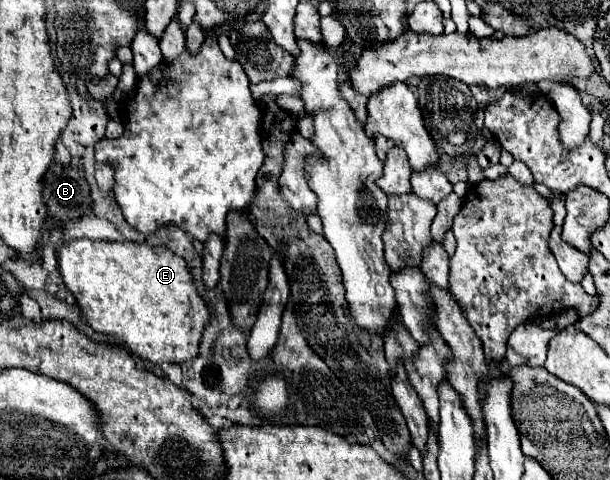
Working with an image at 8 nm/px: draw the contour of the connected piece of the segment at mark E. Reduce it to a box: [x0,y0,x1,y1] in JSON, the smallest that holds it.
[57,239,209,363]

